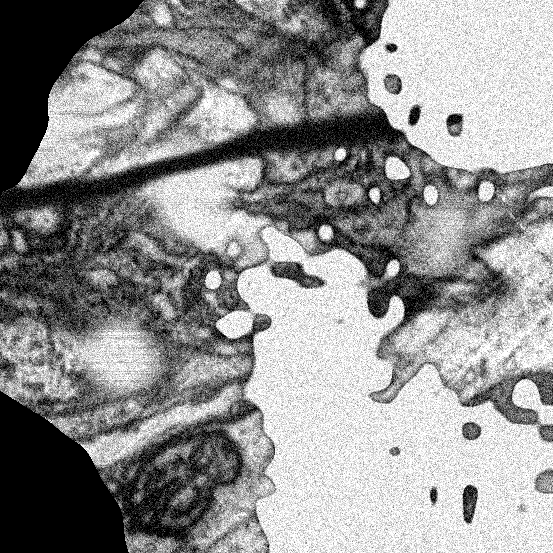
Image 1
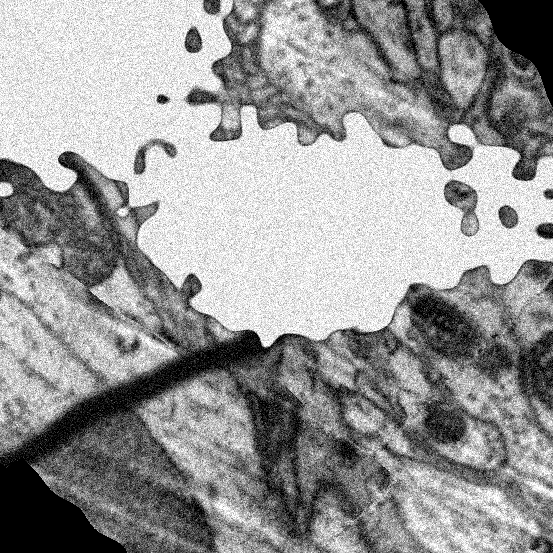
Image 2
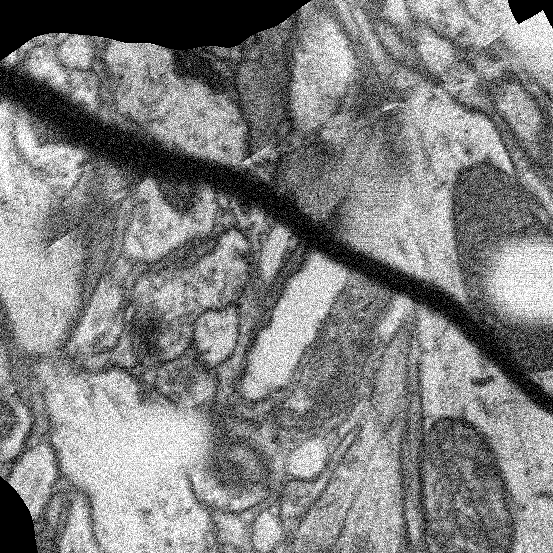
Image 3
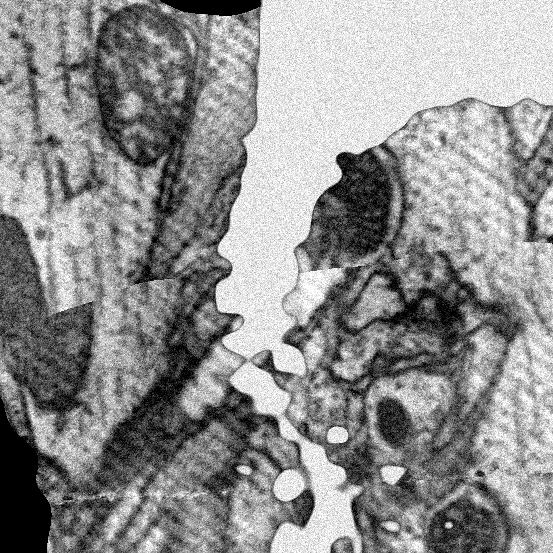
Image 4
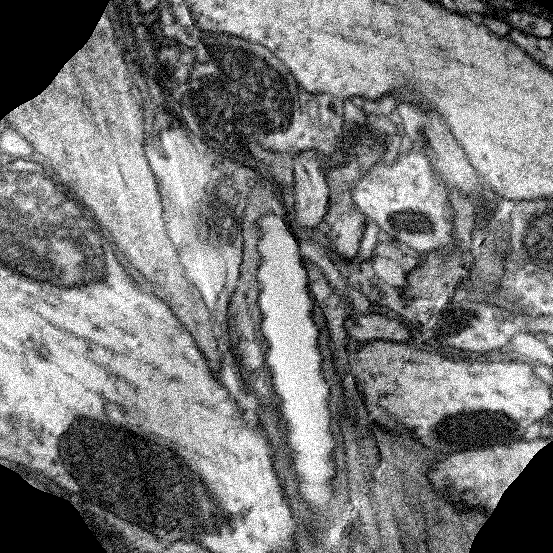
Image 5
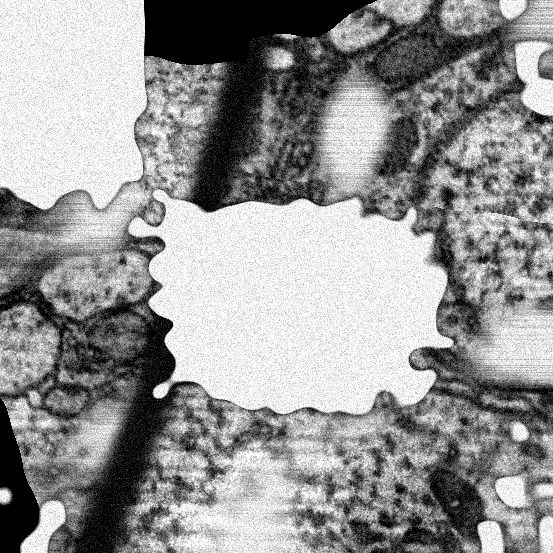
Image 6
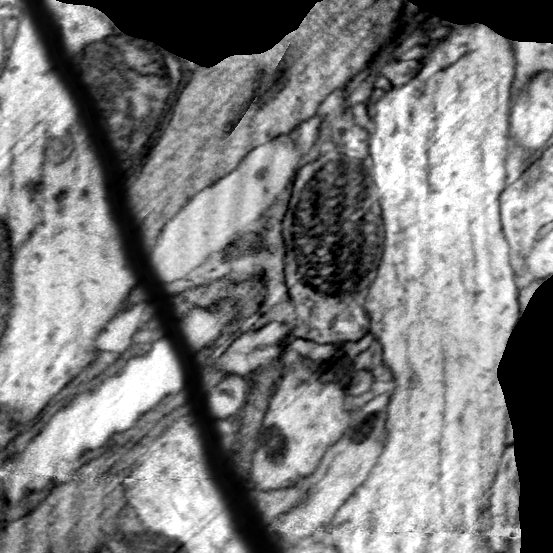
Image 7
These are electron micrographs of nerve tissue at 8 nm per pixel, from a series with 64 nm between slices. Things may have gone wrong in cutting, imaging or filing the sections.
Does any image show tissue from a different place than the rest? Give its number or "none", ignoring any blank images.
6

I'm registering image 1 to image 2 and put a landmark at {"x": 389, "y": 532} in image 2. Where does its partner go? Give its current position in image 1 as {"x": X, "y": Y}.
{"x": 544, "y": 207}

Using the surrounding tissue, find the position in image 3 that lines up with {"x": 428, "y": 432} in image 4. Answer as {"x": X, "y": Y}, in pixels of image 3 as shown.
{"x": 152, "y": 192}

